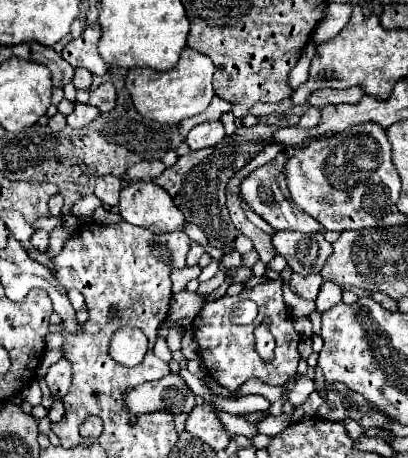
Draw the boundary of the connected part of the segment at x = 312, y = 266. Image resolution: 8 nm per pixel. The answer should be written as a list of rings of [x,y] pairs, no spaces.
[[[274,232],[272,244],[276,252],[286,258],[288,266],[300,276],[316,274],[322,270],[326,258],[332,254],[332,244],[324,240],[324,234],[304,232]]]

